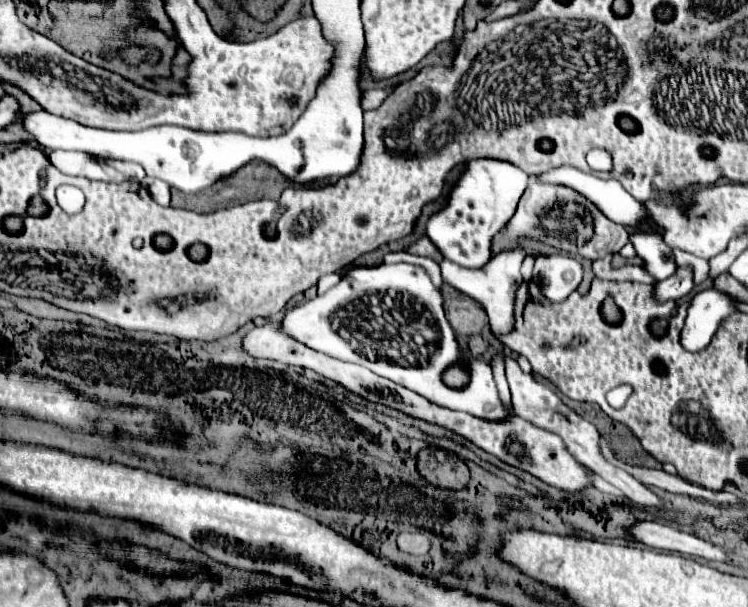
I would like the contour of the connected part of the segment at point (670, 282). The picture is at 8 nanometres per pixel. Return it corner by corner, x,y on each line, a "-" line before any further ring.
678,267
676,275
664,279
660,283
654,283
654,299
658,303
680,299
680,297
688,295
692,291
692,287
694,287
692,271
686,267

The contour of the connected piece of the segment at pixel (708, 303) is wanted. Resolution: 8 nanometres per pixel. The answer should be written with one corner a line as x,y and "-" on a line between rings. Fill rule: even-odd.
716,287
704,289
694,295
694,299
688,305
688,317
686,325
682,329
682,345
688,351
700,351
704,349
716,329
722,325
724,319
728,319
732,313
732,295
726,291
720,291

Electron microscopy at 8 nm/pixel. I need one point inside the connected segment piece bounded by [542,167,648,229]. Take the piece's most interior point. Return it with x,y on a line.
609,196

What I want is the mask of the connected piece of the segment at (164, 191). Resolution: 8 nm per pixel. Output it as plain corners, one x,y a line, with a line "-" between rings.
146,179
146,189
150,191
150,195
152,195
152,199
156,203
160,203
164,207
170,203
170,187
168,187
168,183
164,183
160,179

